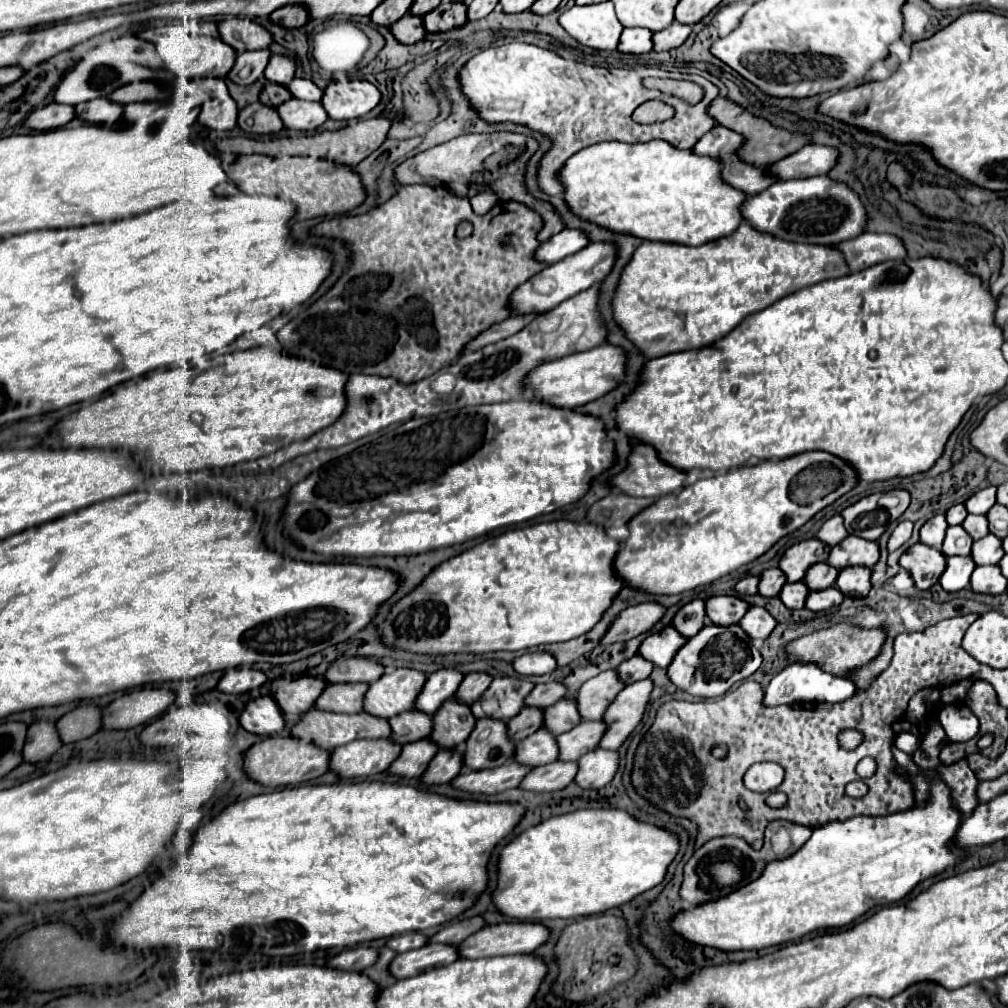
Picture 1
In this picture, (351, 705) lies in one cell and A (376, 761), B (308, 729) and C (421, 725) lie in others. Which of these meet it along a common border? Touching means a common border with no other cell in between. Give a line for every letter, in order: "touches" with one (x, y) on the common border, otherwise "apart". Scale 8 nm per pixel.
A: apart
B: touches (336, 711)
C: apart

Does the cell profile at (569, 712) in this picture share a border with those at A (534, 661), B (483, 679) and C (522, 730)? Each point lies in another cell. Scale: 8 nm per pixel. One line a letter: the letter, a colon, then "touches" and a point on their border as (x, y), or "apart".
A: apart
B: apart
C: touches (544, 717)

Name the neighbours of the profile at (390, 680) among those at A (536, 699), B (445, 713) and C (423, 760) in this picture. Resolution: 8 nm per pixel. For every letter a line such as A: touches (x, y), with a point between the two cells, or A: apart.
A: apart
B: apart
C: apart

